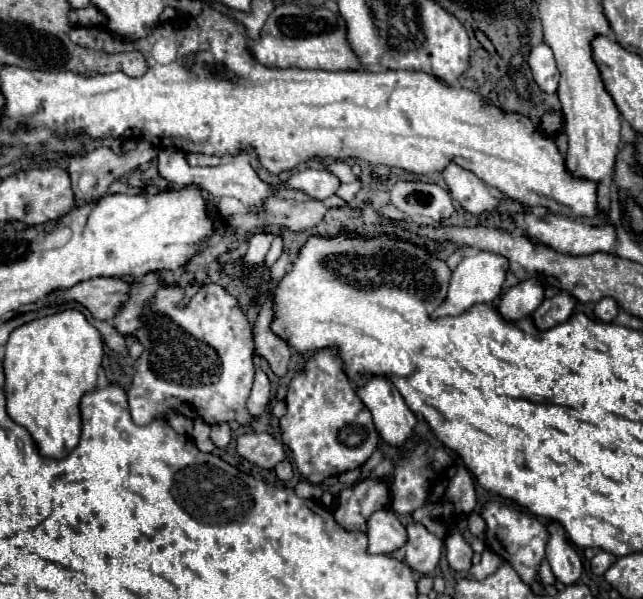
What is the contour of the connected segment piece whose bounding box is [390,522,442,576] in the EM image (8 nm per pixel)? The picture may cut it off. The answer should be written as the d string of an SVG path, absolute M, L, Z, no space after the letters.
M418 522L406 524L406 534L408 534L406 544L390 552L390 556L400 562L406 562L414 572L430 576L438 566L442 554L442 540L430 534Z

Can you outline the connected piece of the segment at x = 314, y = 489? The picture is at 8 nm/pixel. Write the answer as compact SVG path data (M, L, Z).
M300 481L294 488L299 497L305 499L319 500L323 495L323 490L319 485L314 485L308 481Z

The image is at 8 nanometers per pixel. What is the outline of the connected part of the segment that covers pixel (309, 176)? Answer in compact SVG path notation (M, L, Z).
M306 168L306 170L300 170L294 176L290 176L286 186L300 190L300 192L306 192L308 196L312 196L316 200L326 200L326 198L336 194L340 180L338 180L338 176L334 176L328 170Z

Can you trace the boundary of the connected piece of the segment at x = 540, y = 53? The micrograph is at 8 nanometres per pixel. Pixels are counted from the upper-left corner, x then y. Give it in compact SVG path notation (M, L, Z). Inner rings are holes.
M538 44L528 52L526 64L532 72L534 82L548 94L554 94L558 90L558 80L560 80L560 72L556 68L554 62L554 54L550 50L548 44Z

